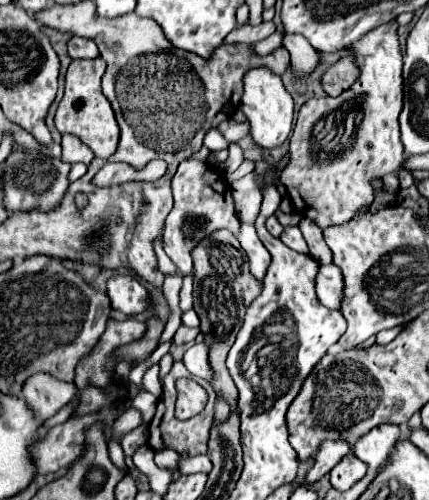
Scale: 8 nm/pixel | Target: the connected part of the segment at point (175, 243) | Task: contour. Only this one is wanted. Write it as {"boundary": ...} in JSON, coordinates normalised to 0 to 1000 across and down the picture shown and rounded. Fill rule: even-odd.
{"boundary":[[[457,318],[424,322],[410,350],[406,350],[406,358],[401,358],[406,414],[387,434],[378,482],[382,482],[387,510],[406,522],[406,530],[415,534],[415,542],[424,550],[438,550],[448,542],[443,502],[462,490],[462,482],[471,482],[494,462],[517,458],[517,454],[536,458],[541,466],[555,466],[559,438],[545,422],[541,390],[531,382],[531,370],[522,370],[522,378],[503,382],[494,374],[494,366],[508,366],[508,362],[513,362],[513,350],[503,342],[485,338],[485,330],[476,322],[457,322]]]}

